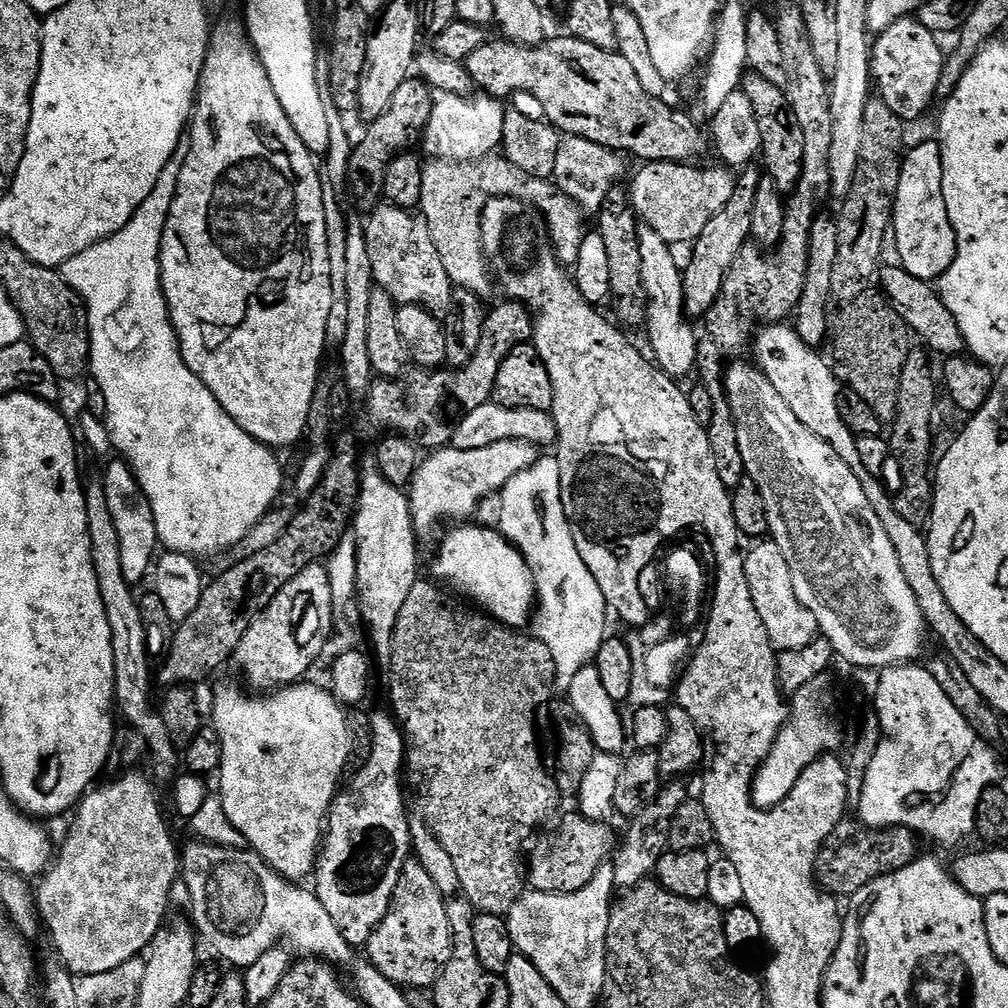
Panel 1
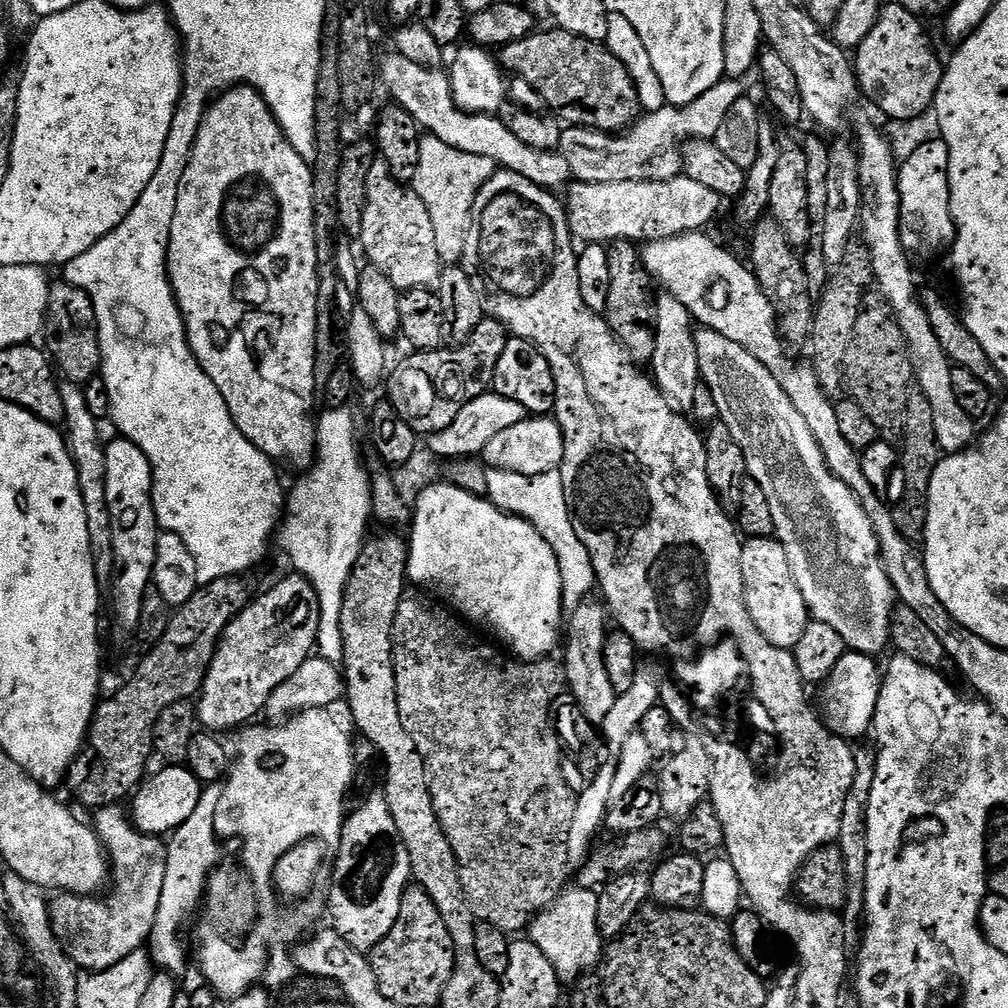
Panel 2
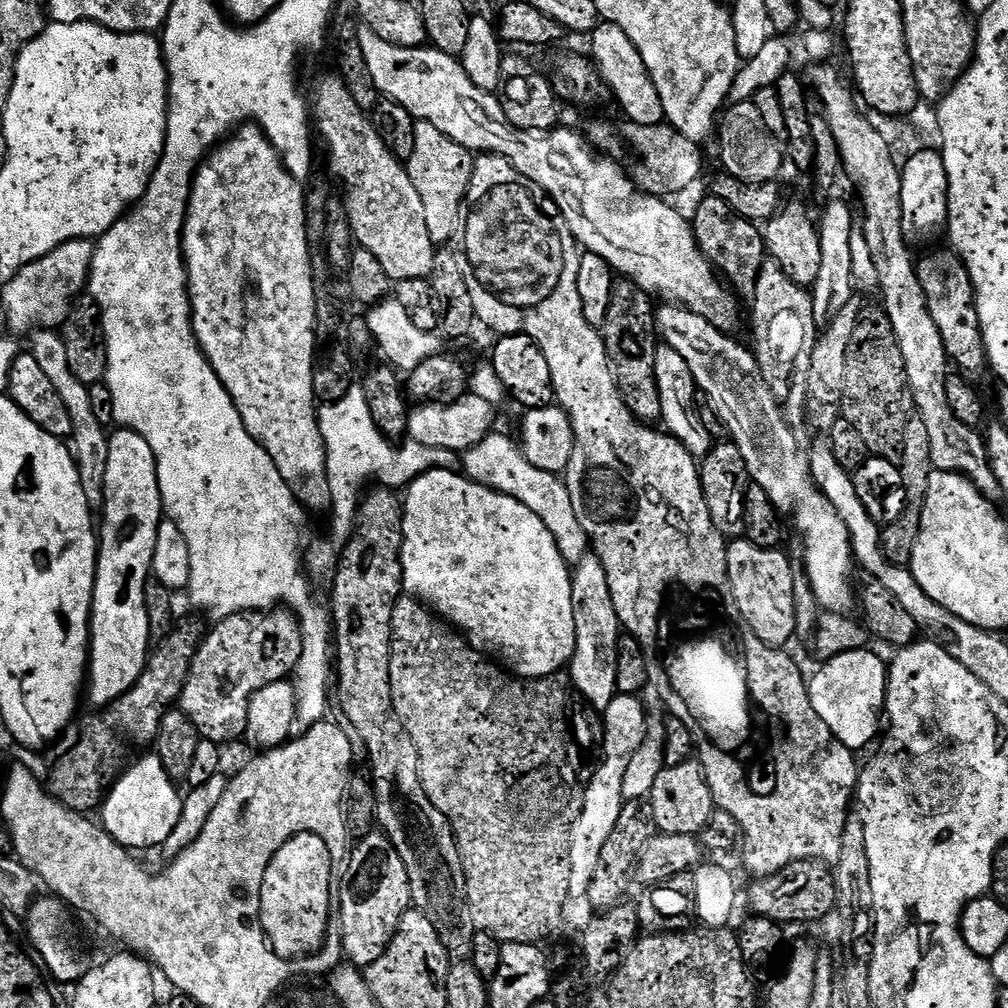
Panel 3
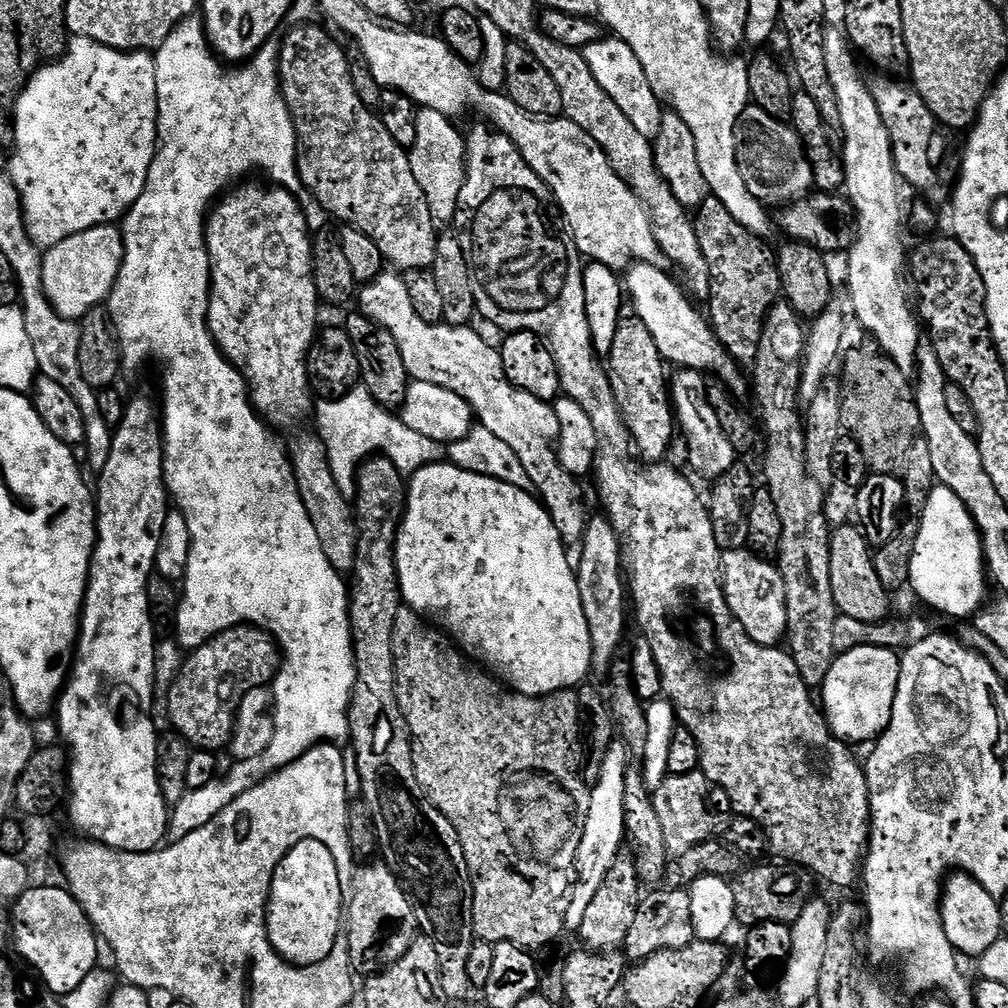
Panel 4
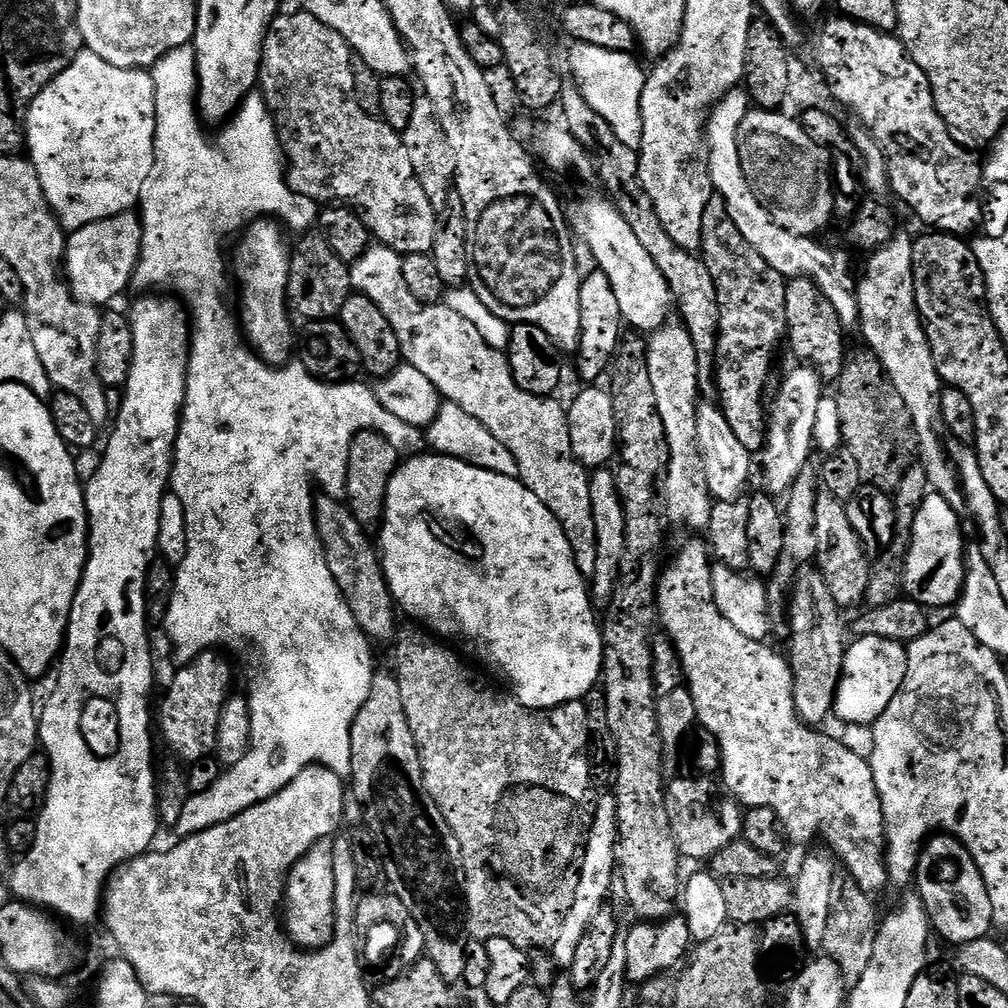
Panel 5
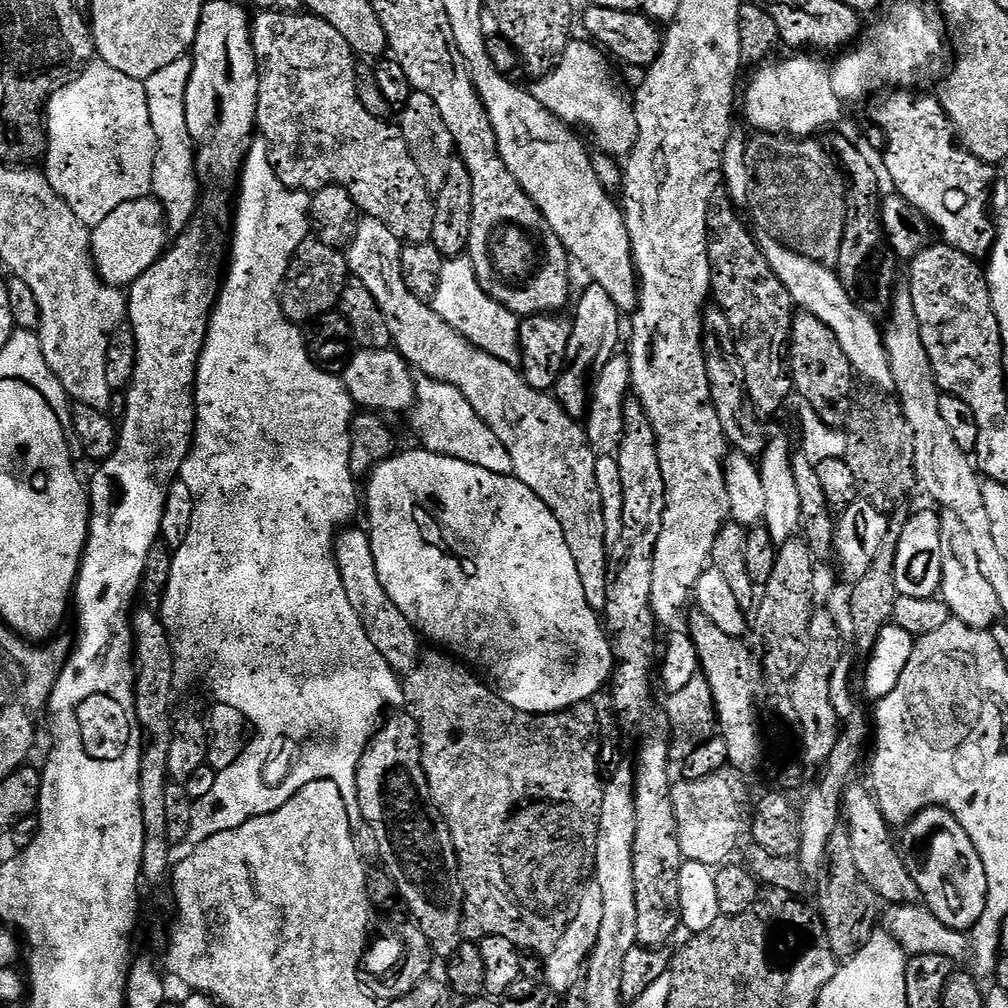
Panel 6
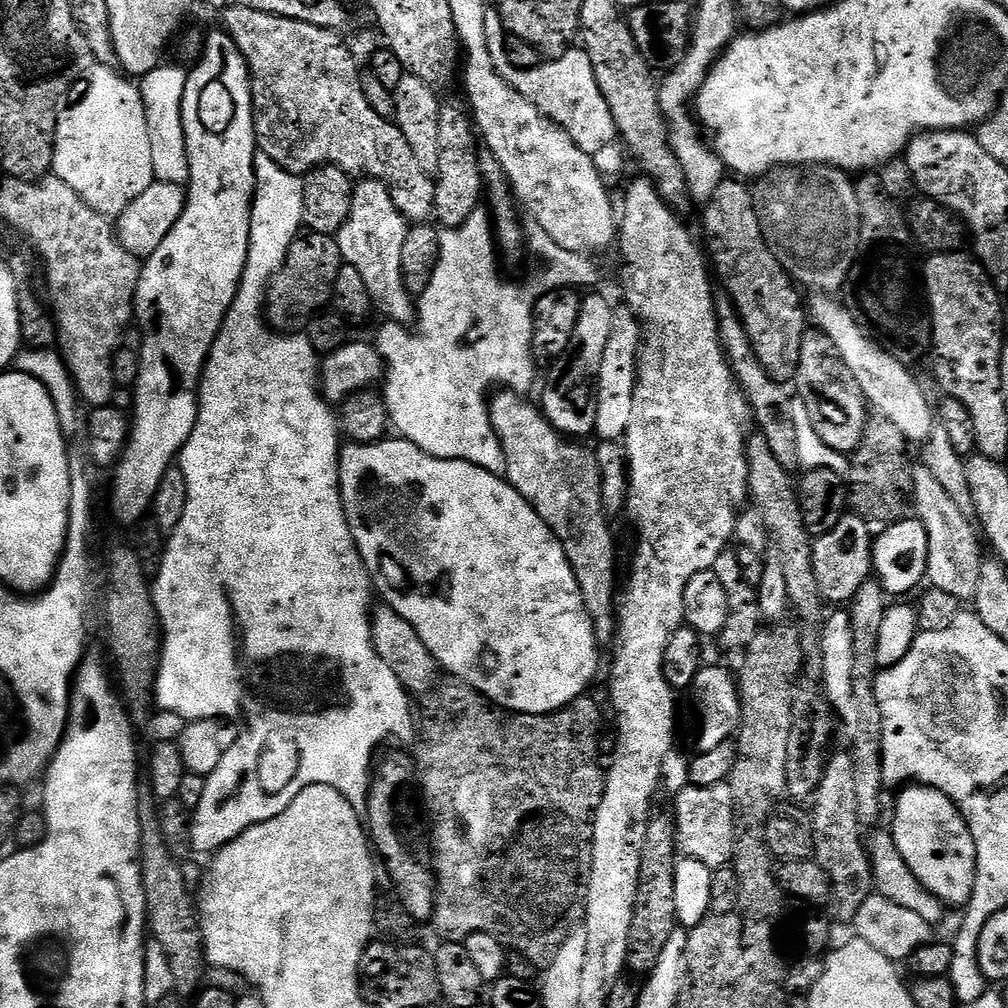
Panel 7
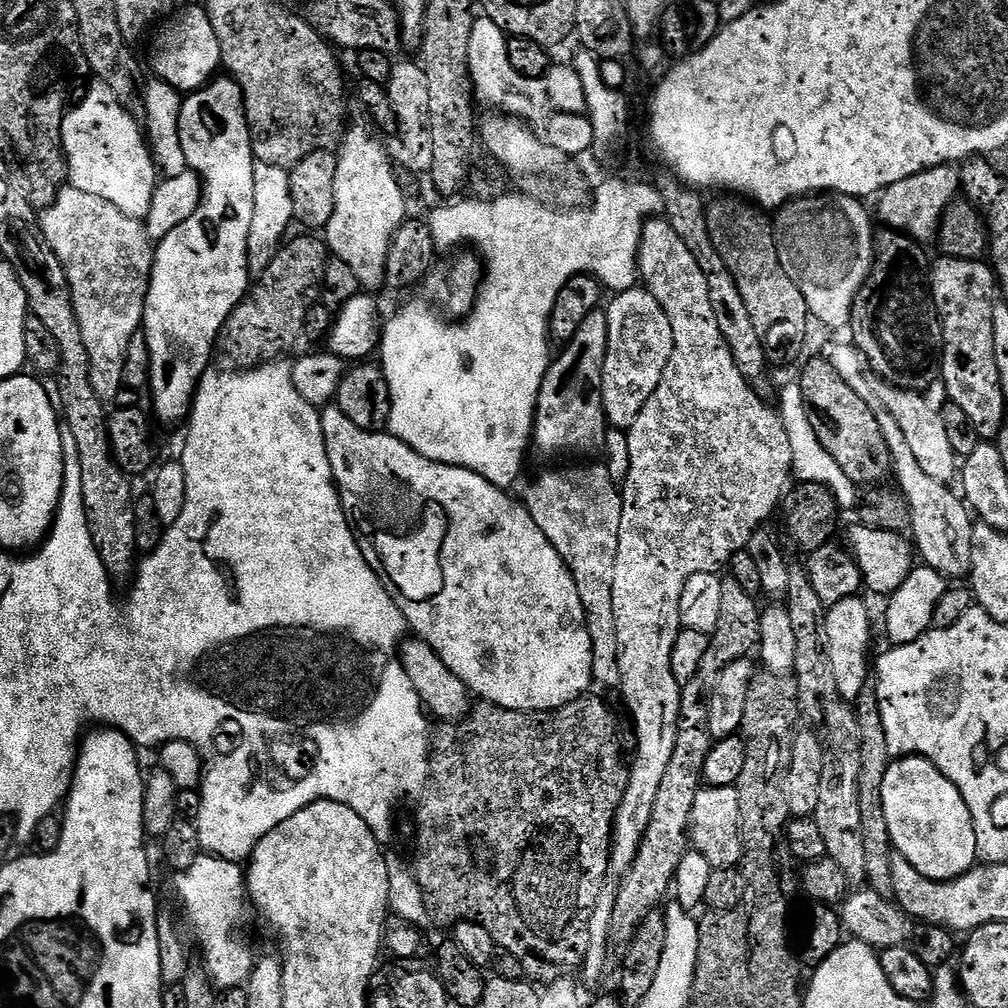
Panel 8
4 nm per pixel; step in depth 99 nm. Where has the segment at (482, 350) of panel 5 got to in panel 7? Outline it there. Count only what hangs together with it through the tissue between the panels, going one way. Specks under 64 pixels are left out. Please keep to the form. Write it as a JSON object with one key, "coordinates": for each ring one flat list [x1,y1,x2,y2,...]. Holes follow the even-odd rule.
{"coordinates":[[364,178,353,187,350,218,346,218,342,230,335,235,343,263,362,274,375,311,381,312,385,321,405,326,413,323,418,312,402,282,402,245,406,243,409,227,409,221,394,206,388,187,380,180],[497,391,491,397,488,413,508,463,508,483,531,502,536,513,559,538,578,578,582,602,596,631,596,642,601,646,611,645,618,632,616,544,604,511,602,478,595,455,580,445,583,443,563,436,541,409,537,405,535,408,519,392]]}

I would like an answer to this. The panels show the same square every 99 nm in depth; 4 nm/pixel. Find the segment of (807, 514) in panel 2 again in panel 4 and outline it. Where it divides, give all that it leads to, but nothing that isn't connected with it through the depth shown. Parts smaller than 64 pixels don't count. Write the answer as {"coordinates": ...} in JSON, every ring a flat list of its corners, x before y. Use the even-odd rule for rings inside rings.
{"coordinates":[[636,262,626,272,626,292,630,297,631,307,635,308,636,316,646,324,646,330,650,330,654,346,658,346,661,357,669,365,672,363,680,368,694,368,705,374,713,372,729,384,729,389,738,387,741,369,737,362,720,344,711,323,703,315,700,317,696,313,697,305,690,299,689,293,677,281,676,285,664,270,655,264]]}

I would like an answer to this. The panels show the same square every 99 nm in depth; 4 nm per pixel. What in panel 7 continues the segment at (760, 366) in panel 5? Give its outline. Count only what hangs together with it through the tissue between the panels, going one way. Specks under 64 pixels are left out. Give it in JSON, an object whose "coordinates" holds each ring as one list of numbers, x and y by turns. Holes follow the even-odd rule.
{"coordinates":[[740,178,724,179,718,186,718,190,714,190,714,194,703,205,704,236,708,239,706,252,710,257,710,264,715,275,717,272,721,282,724,283,721,284,723,291,727,292,728,297,734,302,736,312,746,326,746,334,754,346,754,354,758,354,758,362,762,362,762,366,770,378,779,382,792,382,796,379,798,354,806,331,806,325,804,325,806,312,805,309,804,312,800,309,801,289,778,262,778,258,774,258,774,254,762,234,762,226,758,222,752,188,744,184,747,183]]}

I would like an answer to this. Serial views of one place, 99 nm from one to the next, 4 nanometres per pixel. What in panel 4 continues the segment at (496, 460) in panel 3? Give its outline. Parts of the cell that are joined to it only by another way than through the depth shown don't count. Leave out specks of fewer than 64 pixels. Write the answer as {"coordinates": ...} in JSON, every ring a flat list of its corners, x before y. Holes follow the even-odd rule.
{"coordinates":[[356,385,351,391,341,397,328,398,317,403,314,408,315,427,318,435,327,450,328,461,334,472,335,484,344,497,355,497,356,470,364,459,373,454,381,454,391,458,394,466,401,475,411,476,418,469,425,468,428,464,437,464,443,461,444,452,448,452,447,459,457,464,462,470,489,476,495,480,506,482,510,486,528,490,532,488,530,478,518,462,518,454,506,446,499,438,494,438,490,430,474,426,461,440,453,440,445,447,438,441,428,438,424,434,415,433,410,426,406,426,401,417,391,414,381,407,364,385],[396,416,396,417,394,417],[320,427,320,428,319,428]]}

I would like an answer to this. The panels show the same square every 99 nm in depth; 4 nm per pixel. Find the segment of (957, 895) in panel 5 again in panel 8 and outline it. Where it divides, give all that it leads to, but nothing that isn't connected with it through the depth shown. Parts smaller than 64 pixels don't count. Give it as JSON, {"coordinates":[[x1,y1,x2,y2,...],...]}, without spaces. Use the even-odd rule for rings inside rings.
{"coordinates":[[902,756,893,759,886,770,886,778,882,781,882,810,886,810,886,826,890,826,893,849,900,852,902,858,906,858,906,862,910,862,910,866,914,866,914,870,918,870,918,874,926,874,926,878,931,880,957,880,959,876,966,875,970,869,976,867,978,857,976,855,976,831,974,830,972,815,958,790,958,786,954,786,954,782,950,782,950,778,946,778,946,774,942,774,942,770,938,770,938,766,934,766,934,762,930,762,921,756]]}

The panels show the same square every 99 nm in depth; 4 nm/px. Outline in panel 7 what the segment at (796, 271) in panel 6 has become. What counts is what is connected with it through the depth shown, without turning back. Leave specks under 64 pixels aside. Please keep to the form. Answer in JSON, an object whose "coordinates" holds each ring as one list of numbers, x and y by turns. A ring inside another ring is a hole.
{"coordinates":[[816,294,811,298,813,300,810,316,811,319,812,316,816,319,815,327,827,334,830,342,834,342,834,346,838,346,838,354,842,354,842,362,846,362,850,374,858,378,858,386,862,390,865,401,875,411,877,408,880,411,877,413,883,419,894,422,894,426,902,430,902,434,908,441,927,440,934,425,934,410,933,407,931,410,928,406,919,382,908,373,911,372,909,365,891,356,869,333,865,332,864,327,839,299,829,298,824,294]]}

